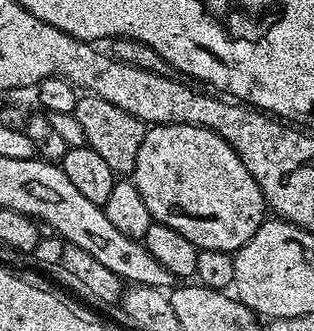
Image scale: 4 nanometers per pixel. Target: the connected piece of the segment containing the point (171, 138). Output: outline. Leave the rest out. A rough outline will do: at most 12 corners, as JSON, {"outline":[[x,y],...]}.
{"outline":[[147,127],[132,173],[155,224],[235,253],[267,219],[207,128]]}

